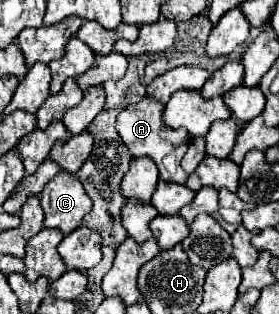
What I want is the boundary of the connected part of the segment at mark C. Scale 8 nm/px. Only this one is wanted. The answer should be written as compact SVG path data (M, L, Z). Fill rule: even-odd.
M59 171L41 191L41 207L45 211L45 227L59 229L63 235L67 235L67 233L75 231L81 225L83 217L91 211L91 201L87 197L81 181L77 179L77 175Z

